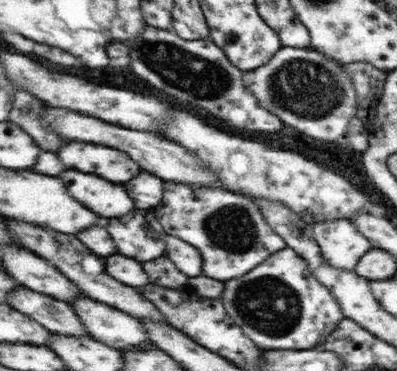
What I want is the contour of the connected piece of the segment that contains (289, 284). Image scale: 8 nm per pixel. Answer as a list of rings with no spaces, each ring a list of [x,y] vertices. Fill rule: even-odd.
[[[293,248],[270,255],[265,262],[247,273],[241,279],[227,281],[227,291],[223,293],[223,303],[235,323],[262,349],[265,350],[304,350],[317,347],[319,341],[337,329],[342,321],[341,310],[329,290],[309,272],[306,261]]]

